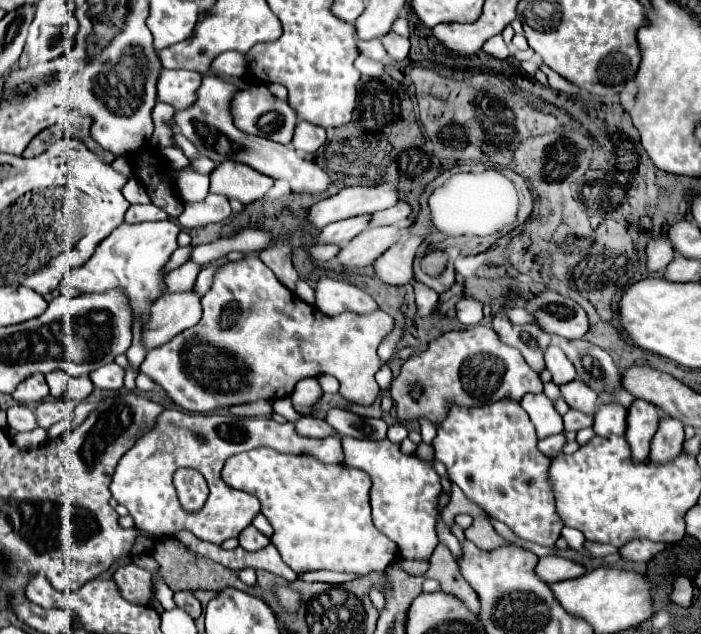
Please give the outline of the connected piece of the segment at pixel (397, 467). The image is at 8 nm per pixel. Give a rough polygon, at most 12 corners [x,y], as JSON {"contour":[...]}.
{"contour":[[343,439],[375,527],[405,559],[437,547],[441,477],[389,439]]}

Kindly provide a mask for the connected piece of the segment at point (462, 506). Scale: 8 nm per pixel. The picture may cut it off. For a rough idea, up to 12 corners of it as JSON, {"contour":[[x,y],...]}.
{"contour":[[453,485],[451,501],[443,507],[441,517],[451,527],[456,515],[482,508]]}

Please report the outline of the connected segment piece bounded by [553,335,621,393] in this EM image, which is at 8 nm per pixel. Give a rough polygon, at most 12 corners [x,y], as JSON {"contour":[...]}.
{"contour":[[583,339],[553,341],[597,393],[621,387],[605,349]]}

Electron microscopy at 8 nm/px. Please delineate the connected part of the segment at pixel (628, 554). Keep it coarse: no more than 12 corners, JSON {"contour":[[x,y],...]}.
{"contour":[[643,539],[625,543],[619,553],[631,561],[647,561],[667,549],[667,543]]}

